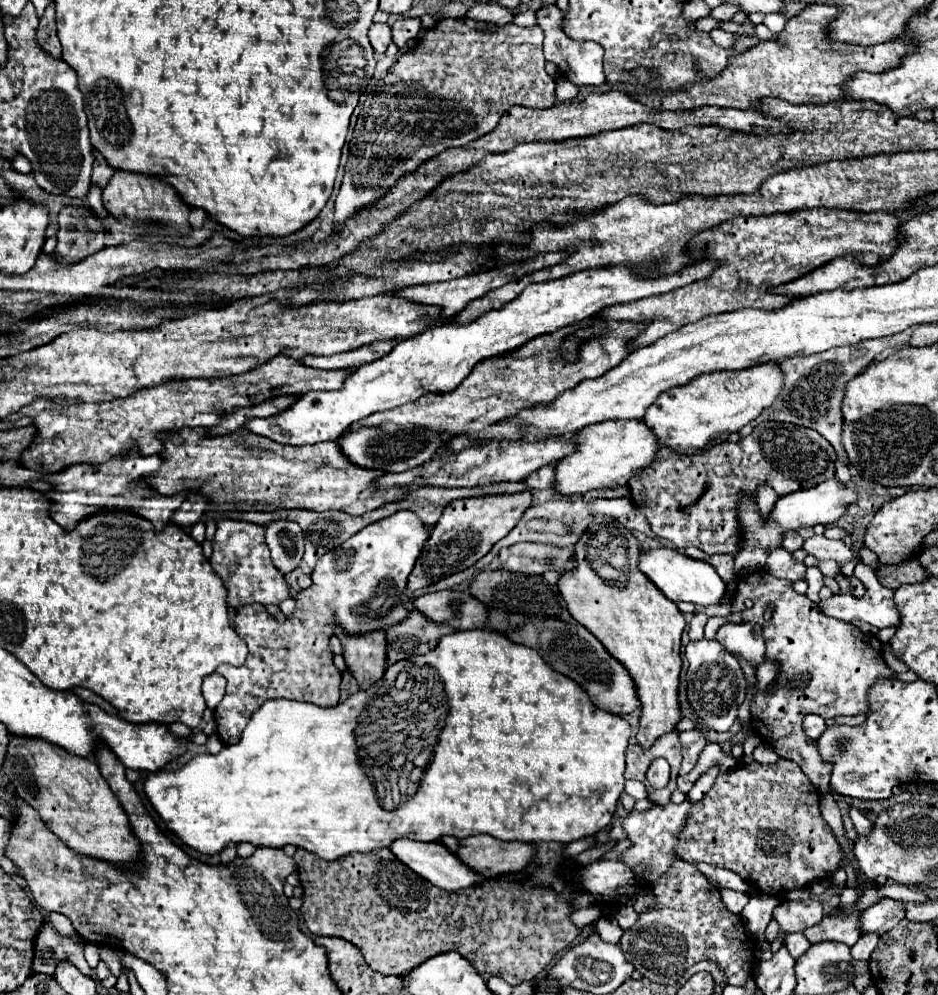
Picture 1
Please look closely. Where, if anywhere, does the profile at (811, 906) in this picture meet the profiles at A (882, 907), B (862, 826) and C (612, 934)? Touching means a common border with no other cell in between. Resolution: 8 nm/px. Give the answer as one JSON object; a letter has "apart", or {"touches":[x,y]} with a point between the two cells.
{"A":"apart","B":"apart","C":"apart"}

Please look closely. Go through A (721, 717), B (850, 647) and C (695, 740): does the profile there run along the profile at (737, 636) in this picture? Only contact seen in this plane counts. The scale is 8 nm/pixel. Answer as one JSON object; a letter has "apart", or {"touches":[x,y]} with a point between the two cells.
{"A":{"touches":[723,646]},"B":{"touches":[760,634]},"C":"apart"}

